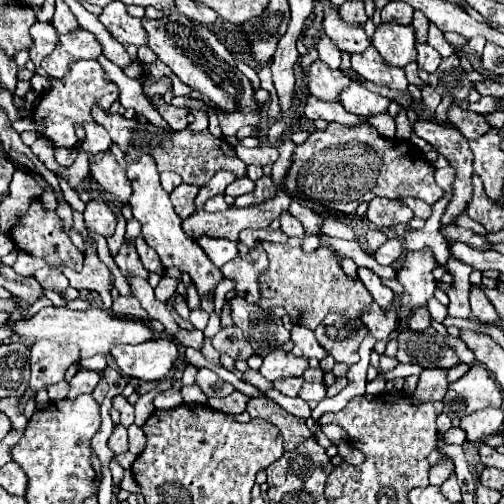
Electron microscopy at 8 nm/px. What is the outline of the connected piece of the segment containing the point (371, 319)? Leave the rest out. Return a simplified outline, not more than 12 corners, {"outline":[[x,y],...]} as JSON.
{"outline":[[371,304],[361,314],[369,334],[377,340],[387,336],[397,326],[395,308]]}

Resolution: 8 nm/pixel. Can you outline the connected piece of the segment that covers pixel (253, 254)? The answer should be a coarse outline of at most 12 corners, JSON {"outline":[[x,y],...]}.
{"outline":[[261,244],[245,258],[235,258],[221,268],[235,280],[237,294],[255,304],[257,276],[267,262]]}

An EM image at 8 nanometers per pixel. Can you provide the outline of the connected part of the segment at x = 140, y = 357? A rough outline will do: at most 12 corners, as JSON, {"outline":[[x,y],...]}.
{"outline":[[169,338],[111,348],[119,372],[163,380],[179,348]]}

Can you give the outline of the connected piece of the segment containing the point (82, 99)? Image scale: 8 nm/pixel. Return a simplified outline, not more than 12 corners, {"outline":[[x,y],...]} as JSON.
{"outline":[[97,60],[49,78],[33,120],[55,146],[77,144],[91,106],[109,110],[119,88]]}

